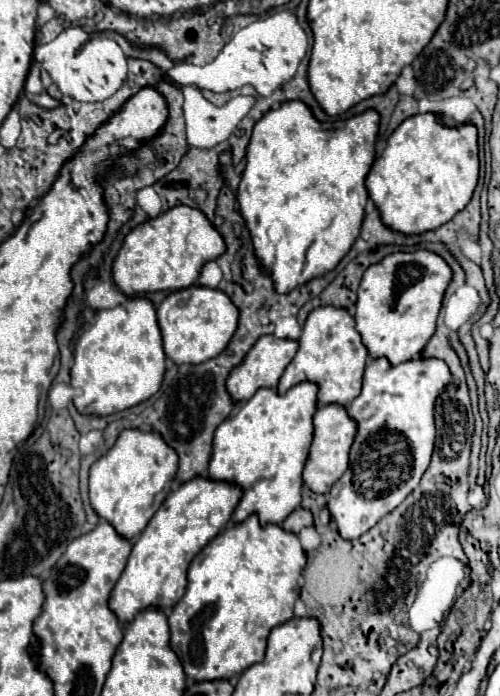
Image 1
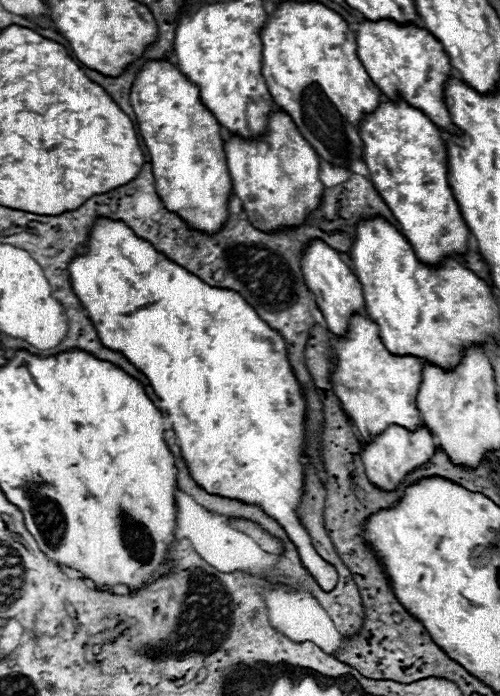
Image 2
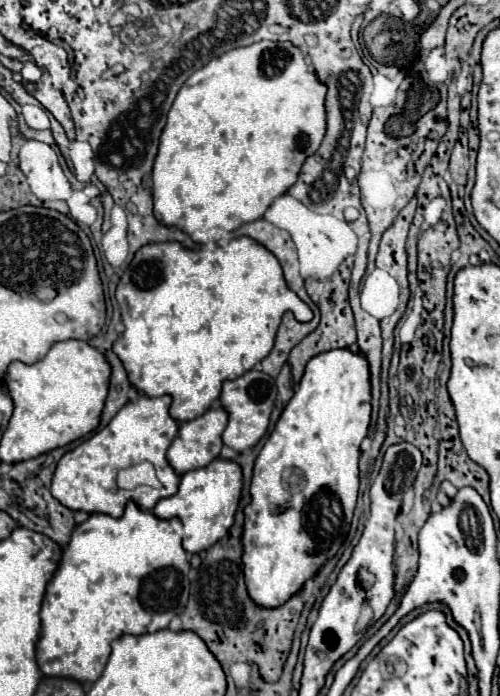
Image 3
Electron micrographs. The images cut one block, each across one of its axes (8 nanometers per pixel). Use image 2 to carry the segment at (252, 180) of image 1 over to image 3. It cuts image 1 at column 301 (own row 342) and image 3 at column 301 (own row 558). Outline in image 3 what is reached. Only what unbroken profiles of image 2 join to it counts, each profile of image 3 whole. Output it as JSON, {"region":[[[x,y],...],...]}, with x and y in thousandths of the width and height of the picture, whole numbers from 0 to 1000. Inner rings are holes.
{"region":[[[492,339],[468,342],[432,359],[384,362],[348,348],[296,351],[292,356],[280,356],[240,399],[232,434],[244,448],[248,477],[224,494],[224,503],[244,517],[256,546],[276,563],[296,572],[328,566],[344,572],[340,598],[352,606],[376,606],[404,598],[424,578],[436,575],[448,546],[484,540],[540,509],[560,457],[572,445],[584,445],[596,463],[624,460],[616,437],[572,414],[556,374],[548,374],[524,351],[508,351],[508,345]]]}

